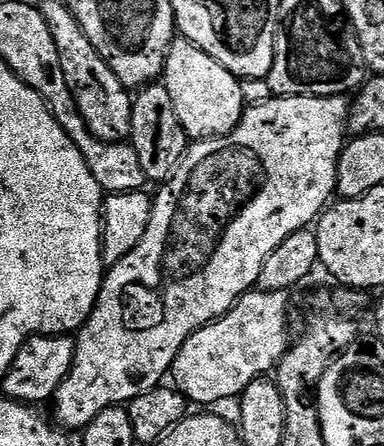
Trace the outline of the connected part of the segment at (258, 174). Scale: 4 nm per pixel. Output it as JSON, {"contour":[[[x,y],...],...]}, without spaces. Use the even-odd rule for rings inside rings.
{"contour":[[[272,96],[245,107],[244,116],[230,134],[218,136],[215,140],[198,140],[189,147],[188,153],[182,158],[174,175],[159,185],[160,193],[155,193],[150,226],[146,226],[146,234],[142,234],[142,242],[138,242],[138,246],[134,246],[134,250],[130,250],[130,254],[126,254],[122,262],[113,264],[107,269],[104,283],[100,285],[96,305],[92,307],[88,321],[79,329],[75,337],[76,353],[72,368],[68,371],[68,377],[58,386],[54,397],[56,416],[65,424],[63,425],[65,429],[83,430],[88,427],[93,418],[102,414],[102,410],[127,405],[144,392],[151,392],[163,381],[160,380],[163,376],[169,375],[171,366],[184,343],[199,328],[205,328],[212,321],[226,315],[236,305],[237,300],[259,281],[260,271],[266,258],[270,258],[270,254],[278,246],[282,246],[282,242],[290,238],[290,234],[294,234],[299,228],[309,227],[329,207],[333,199],[331,196],[336,192],[336,163],[341,150],[344,149],[347,132],[348,118],[344,96]]]}

